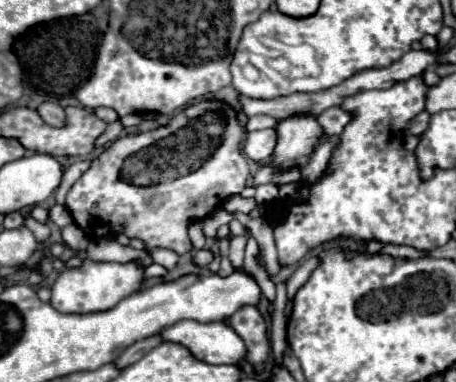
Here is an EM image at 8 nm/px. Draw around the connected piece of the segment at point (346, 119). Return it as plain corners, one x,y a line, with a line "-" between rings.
339,105
329,107
319,115
319,123
323,123
323,129
327,131
327,135
341,135
343,129
351,123
351,119
353,115

